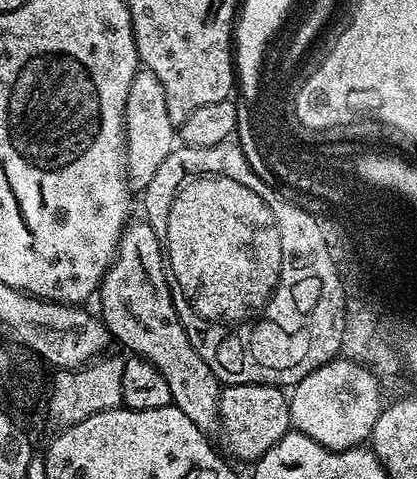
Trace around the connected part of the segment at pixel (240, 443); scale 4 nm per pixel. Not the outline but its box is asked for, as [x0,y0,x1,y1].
[219,383,292,461]

